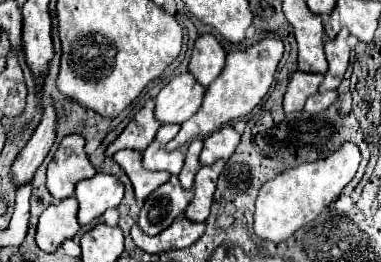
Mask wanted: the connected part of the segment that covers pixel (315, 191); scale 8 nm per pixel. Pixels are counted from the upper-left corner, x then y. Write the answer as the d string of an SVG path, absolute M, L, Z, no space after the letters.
M344 143L338 151L334 151L330 157L314 161L314 163L302 163L294 169L288 169L280 175L276 175L272 181L266 181L260 187L258 199L256 199L256 213L254 213L254 233L262 241L280 243L286 237L292 237L296 229L316 219L324 207L328 207L342 189L352 181L356 175L356 169L360 165L360 151L352 143Z

